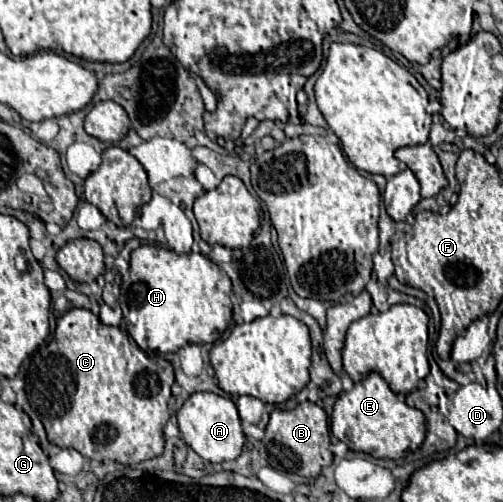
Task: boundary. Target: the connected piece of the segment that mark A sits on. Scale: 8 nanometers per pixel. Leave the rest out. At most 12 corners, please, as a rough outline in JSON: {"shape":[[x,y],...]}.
{"shape":[[192,394],[176,412],[184,442],[208,462],[240,456],[234,402]]}

